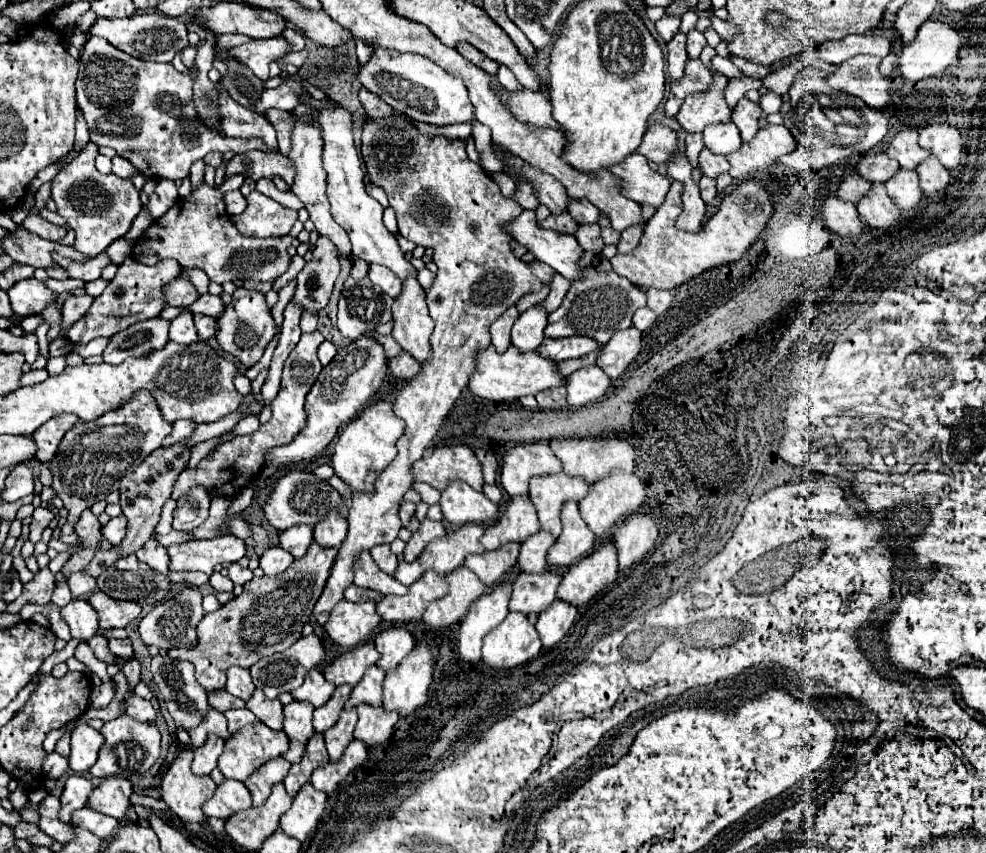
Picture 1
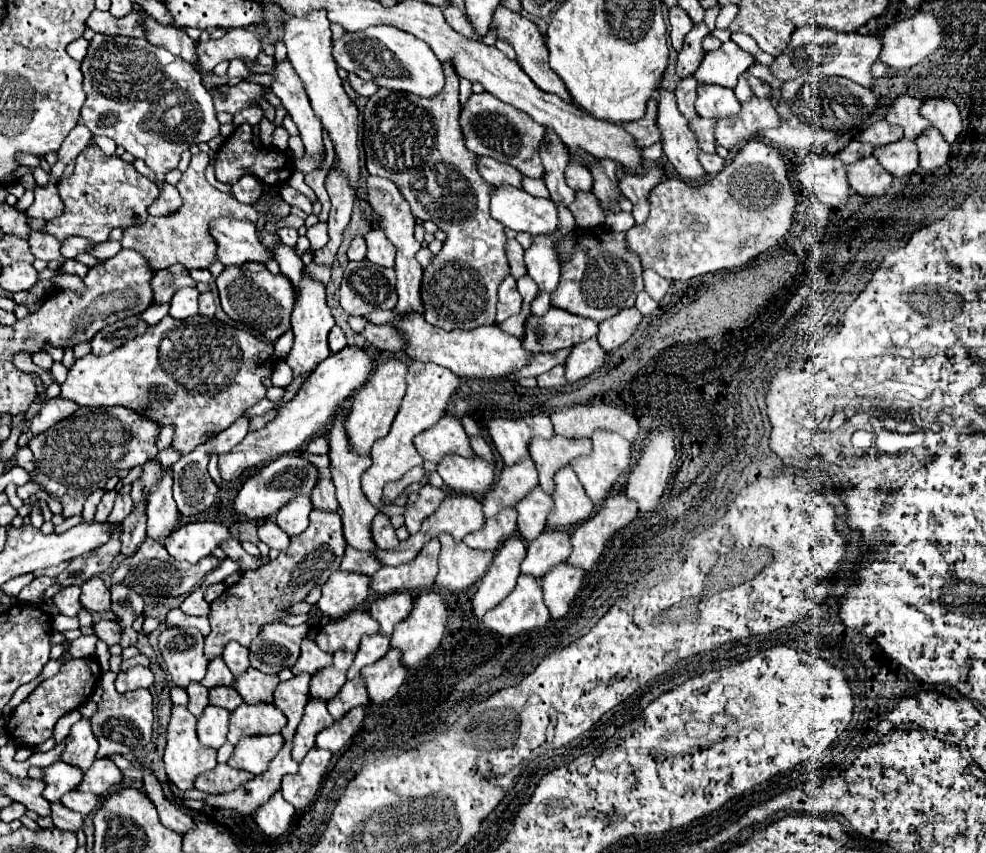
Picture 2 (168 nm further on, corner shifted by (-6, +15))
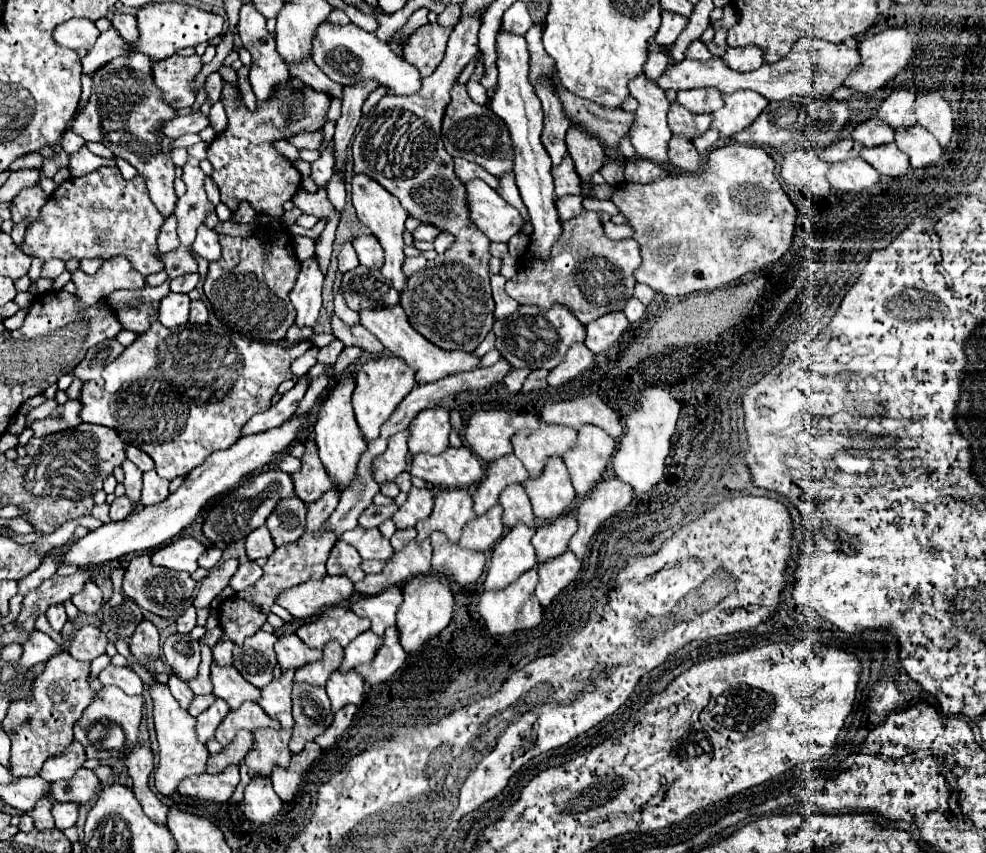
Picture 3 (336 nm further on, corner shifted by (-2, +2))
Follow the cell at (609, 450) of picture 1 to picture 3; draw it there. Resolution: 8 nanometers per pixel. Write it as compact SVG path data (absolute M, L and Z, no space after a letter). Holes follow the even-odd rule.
M580 394L570 400L546 402L540 416L544 422L572 426L574 430L584 424L594 424L604 428L612 438L620 438L622 434L620 418L616 412L594 394Z

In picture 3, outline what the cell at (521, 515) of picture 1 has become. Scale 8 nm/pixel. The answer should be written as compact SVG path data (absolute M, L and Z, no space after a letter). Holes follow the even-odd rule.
M514 454L488 462L486 474L474 492L474 512L478 516L484 514L488 508L498 504L498 496L500 490L504 490L504 486L520 484L526 478L528 478L528 470L524 470L524 464Z

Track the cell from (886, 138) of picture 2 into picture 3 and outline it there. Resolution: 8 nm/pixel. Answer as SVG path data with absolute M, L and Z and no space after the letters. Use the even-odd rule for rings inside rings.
M874 116L874 118L868 118L860 124L856 124L852 138L858 140L862 146L878 146L884 142L892 142L894 130L882 118Z

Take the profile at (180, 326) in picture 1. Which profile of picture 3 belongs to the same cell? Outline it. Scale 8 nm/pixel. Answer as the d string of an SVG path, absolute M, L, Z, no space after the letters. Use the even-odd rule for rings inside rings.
M170 292L168 296L164 296L160 300L158 320L166 328L174 328L178 324L184 324L184 322L188 322L188 306L190 306L188 294L174 294L174 292Z

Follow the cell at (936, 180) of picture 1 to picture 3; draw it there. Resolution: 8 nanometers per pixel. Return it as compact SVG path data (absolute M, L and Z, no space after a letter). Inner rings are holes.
M918 124L914 130L896 130L894 142L902 152L910 156L912 168L924 168L942 156L942 146L938 140L928 130L918 128Z

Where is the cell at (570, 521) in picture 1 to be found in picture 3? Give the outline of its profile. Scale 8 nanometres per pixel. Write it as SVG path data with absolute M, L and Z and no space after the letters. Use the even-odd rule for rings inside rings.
M550 456L540 476L534 480L528 478L522 486L532 502L534 516L542 520L554 520L560 514L570 512L570 504L576 498L566 466L558 456Z

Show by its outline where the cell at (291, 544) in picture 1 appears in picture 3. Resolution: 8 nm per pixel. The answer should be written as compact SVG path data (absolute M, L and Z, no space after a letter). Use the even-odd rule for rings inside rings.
M298 496L282 498L266 520L276 546L298 542L306 530L306 504Z

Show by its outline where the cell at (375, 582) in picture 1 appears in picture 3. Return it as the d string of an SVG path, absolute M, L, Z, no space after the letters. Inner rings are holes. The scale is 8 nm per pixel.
M340 376L328 396L324 398L320 410L318 410L318 420L314 426L316 432L316 446L320 450L320 460L326 466L332 482L340 488L348 488L352 478L356 476L356 464L360 460L360 454L364 452L366 440L364 434L360 432L356 420L354 420L354 410L352 410L352 392L356 388L356 380L352 376Z

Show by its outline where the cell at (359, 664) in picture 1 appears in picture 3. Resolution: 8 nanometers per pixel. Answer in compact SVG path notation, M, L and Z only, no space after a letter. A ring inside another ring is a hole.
M338 604L326 608L316 620L298 626L296 636L312 648L322 648L328 640L338 640L342 646L346 646L352 638L356 638L356 634L368 628L368 618L360 618L350 608Z

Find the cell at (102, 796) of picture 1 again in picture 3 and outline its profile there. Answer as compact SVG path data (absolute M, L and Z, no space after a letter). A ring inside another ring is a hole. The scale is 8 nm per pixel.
M80 768L70 780L60 780L52 782L48 790L48 798L56 802L74 802L74 804L84 804L88 802L98 788L98 778L94 776L92 770Z

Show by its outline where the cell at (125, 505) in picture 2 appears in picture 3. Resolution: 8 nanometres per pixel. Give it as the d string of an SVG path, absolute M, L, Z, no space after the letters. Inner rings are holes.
M124 494L124 496L116 498L116 500L110 504L110 520L126 518L132 510L134 510L134 500Z

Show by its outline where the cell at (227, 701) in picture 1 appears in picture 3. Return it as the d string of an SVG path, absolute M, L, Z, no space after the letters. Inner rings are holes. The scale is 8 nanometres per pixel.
M200 640L200 648L202 648L202 662L200 662L200 668L198 668L198 676L188 680L188 686L194 694L212 694L212 682L210 682L212 650L204 640Z

